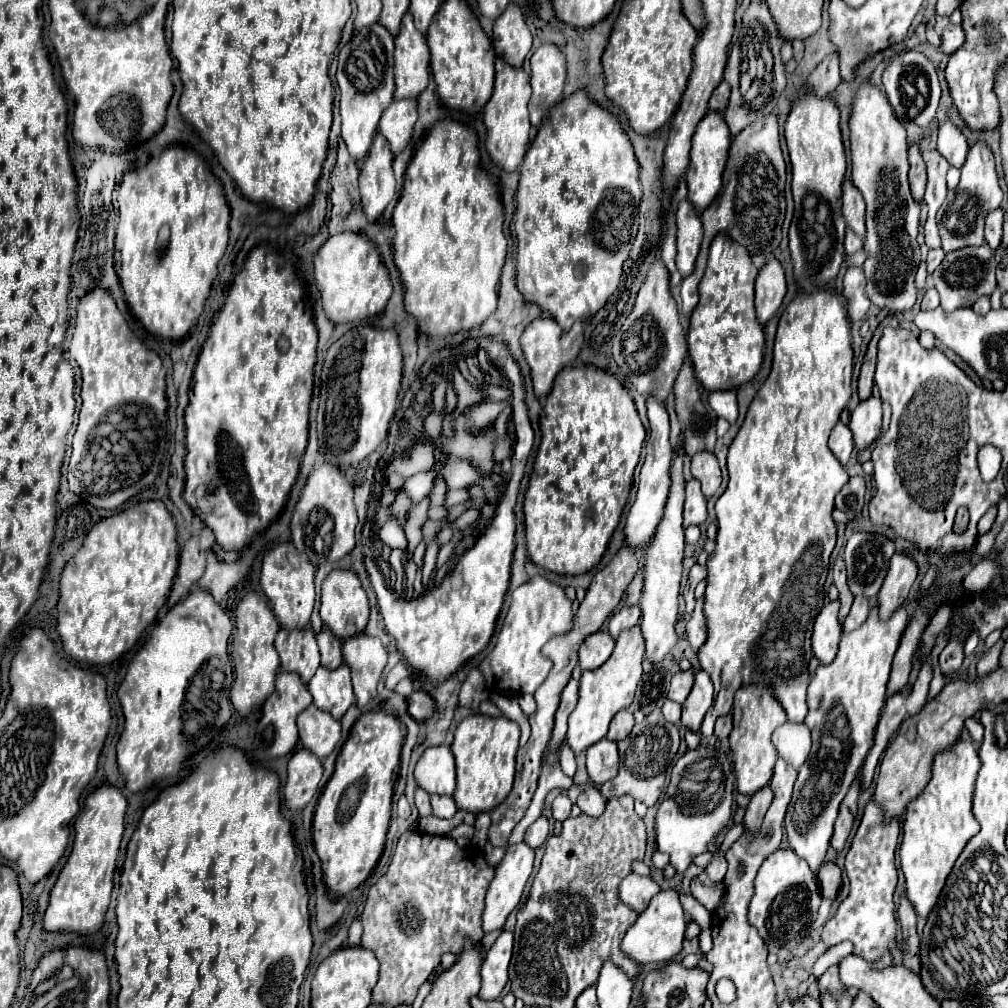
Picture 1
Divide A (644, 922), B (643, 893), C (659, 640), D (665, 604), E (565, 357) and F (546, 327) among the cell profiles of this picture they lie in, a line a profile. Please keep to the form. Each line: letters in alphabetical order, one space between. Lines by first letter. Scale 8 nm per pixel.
A
B
C D
E F

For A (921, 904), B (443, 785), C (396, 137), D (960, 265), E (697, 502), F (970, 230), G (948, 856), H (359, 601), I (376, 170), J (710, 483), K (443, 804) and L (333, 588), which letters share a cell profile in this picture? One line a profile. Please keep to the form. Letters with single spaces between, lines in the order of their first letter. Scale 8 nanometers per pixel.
A G
B
C
D
E
F
H L
I
J
K

